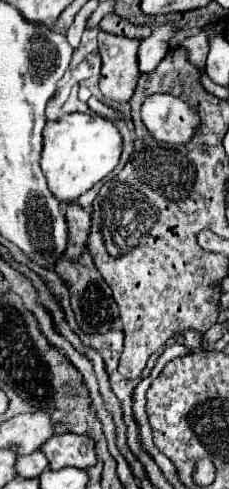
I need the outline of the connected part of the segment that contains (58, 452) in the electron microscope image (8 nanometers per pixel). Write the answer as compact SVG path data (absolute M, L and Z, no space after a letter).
M54 434L44 442L42 452L48 458L48 466L52 470L62 470L66 466L74 468L90 468L96 464L94 440L90 436L78 434Z

